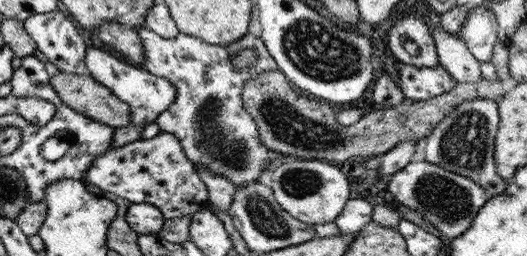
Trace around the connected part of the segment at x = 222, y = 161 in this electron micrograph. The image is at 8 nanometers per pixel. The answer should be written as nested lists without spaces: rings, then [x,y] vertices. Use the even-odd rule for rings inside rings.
[[[145,27],[135,30],[143,45],[143,52],[145,52],[145,59],[139,67],[157,77],[164,77],[174,87],[173,103],[164,112],[161,112],[154,122],[161,132],[170,133],[179,140],[185,157],[194,163],[195,169],[197,166],[203,166],[218,176],[226,177],[237,189],[257,180],[264,170],[274,169],[282,164],[281,154],[272,149],[267,149],[261,143],[257,126],[242,105],[242,85],[264,71],[278,69],[275,60],[269,57],[265,44],[257,34],[247,31],[244,36],[241,36],[239,40],[232,41],[227,47],[219,47],[184,33],[178,33],[175,37],[167,39]],[[241,49],[253,49],[256,60],[248,67],[235,69],[230,61]]]

